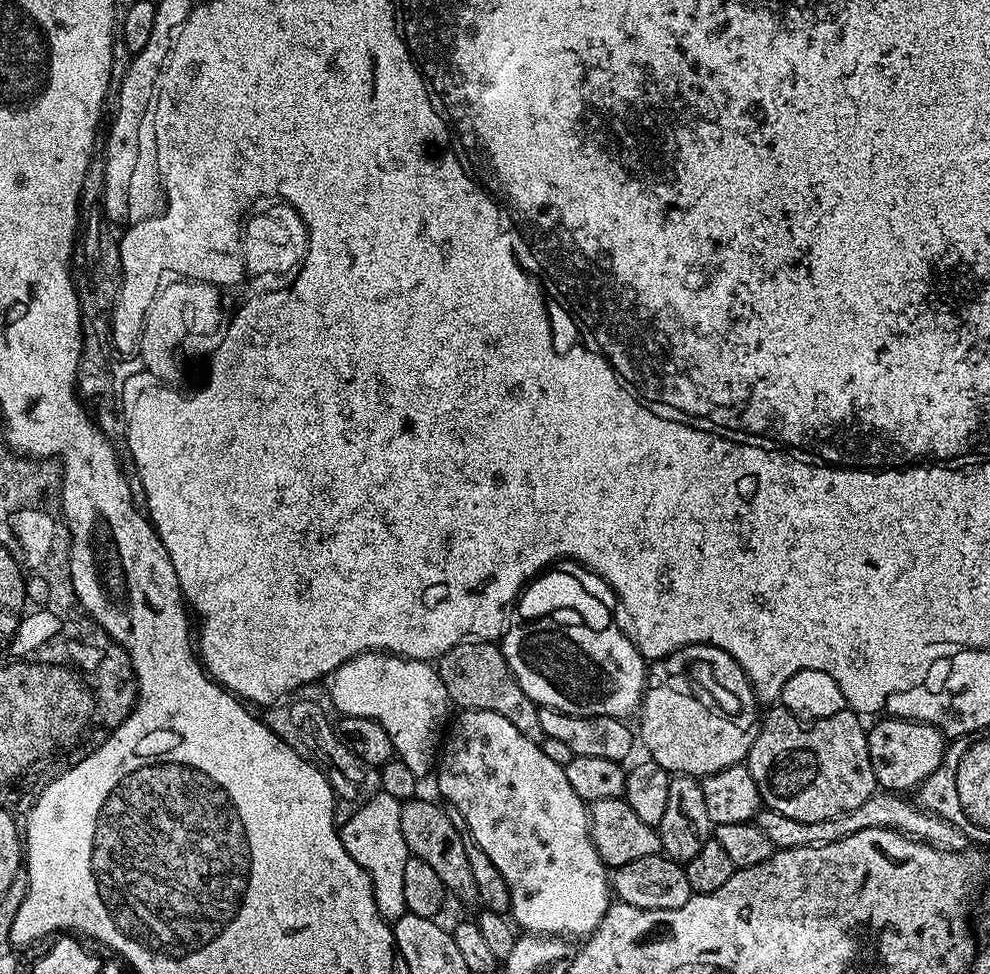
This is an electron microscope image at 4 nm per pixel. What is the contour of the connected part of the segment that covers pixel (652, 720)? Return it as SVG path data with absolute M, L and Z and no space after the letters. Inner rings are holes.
M660 684L657 688L649 687L644 693L644 699L640 701L638 709L638 721L640 720L640 732L638 728L638 740L644 743L647 755L658 766L662 766L669 774L682 776L694 776L703 778L713 776L716 772L726 770L735 764L744 764L748 758L748 751L752 745L752 736L745 725L737 722L733 717L722 716L719 712L712 711L707 704L698 702L690 694L680 691L675 686Z

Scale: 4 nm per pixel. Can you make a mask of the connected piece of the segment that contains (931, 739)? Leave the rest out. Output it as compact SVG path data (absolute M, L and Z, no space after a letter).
M880 718L875 721L876 725L867 729L868 745L870 746L870 766L874 766L874 778L877 785L885 793L908 794L908 791L919 789L923 780L930 778L930 774L934 774L934 770L938 770L938 766L944 757L944 749L946 747L946 737L932 724L926 722L918 722L917 720L903 720L902 718Z

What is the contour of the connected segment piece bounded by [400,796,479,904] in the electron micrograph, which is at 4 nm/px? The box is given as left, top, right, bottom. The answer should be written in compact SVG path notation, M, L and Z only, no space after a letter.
M416 796L411 800L403 801L400 809L402 836L406 841L409 855L427 862L452 896L455 895L466 904L472 902L474 904L479 896L477 886L474 884L474 876L470 871L469 858L466 857L465 837L450 818L446 817L443 805Z

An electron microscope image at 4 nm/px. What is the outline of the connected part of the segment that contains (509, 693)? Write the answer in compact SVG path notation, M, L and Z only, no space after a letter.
M466 640L462 644L455 644L440 657L438 671L450 701L455 707L457 704L457 709L490 710L494 714L502 714L502 718L506 718L506 722L514 722L514 726L518 726L526 738L543 745L546 737L542 721L538 719L540 708L525 694L522 686L518 686L503 651L495 643Z

